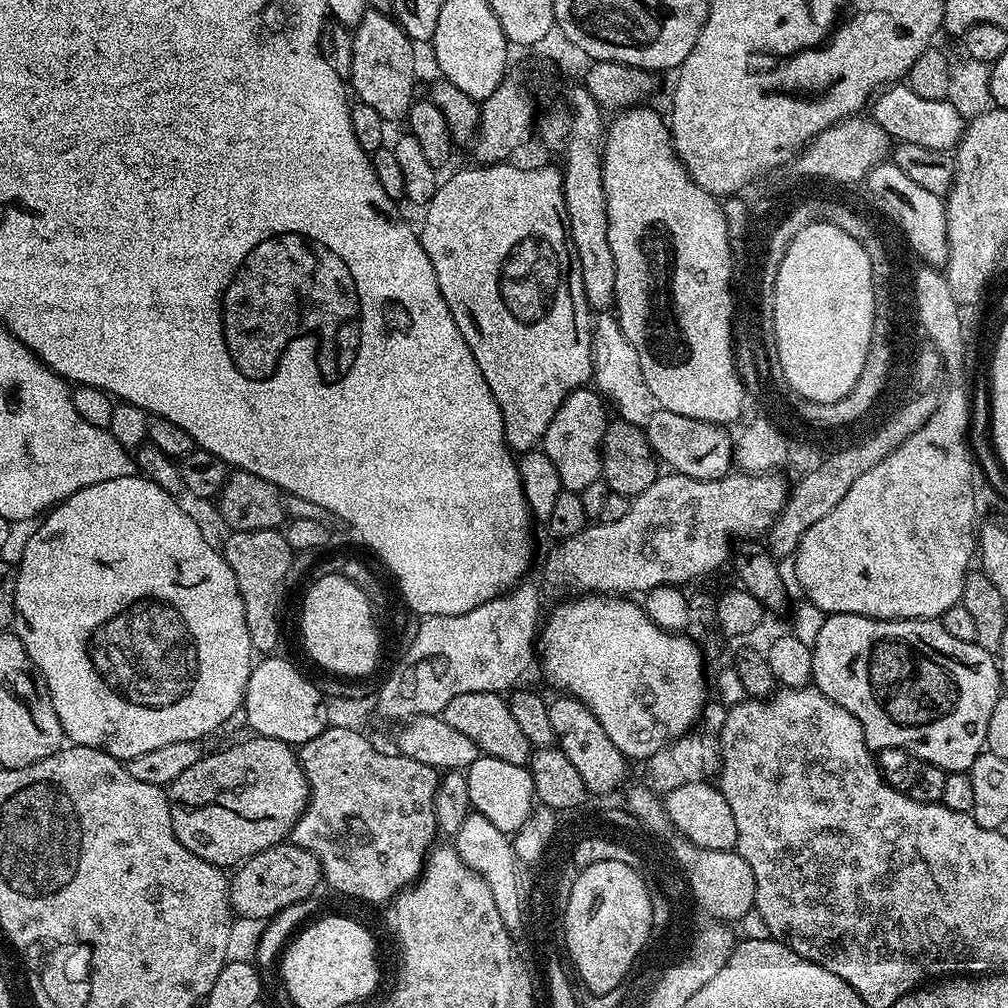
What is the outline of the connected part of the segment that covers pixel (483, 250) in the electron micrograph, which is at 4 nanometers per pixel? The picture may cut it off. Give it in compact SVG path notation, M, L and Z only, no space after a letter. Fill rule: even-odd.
M513 162L471 166L456 172L448 181L437 187L434 198L423 209L424 221L418 224L418 235L422 242L422 250L426 250L426 258L430 258L430 266L434 266L434 274L438 274L438 290L442 290L442 298L446 298L446 306L450 306L450 314L454 314L454 322L458 322L458 330L462 330L462 338L466 338L466 346L470 346L470 354L474 354L474 362L478 362L478 370L482 370L482 378L486 378L486 386L494 394L498 406L502 410L504 437L513 453L528 452L543 441L546 426L558 414L558 406L574 390L585 387L593 379L592 329L593 317L590 315L588 299L582 286L582 270L578 266L578 254L574 250L574 242L568 233L568 215L564 201L564 173L559 167L551 168L544 164L541 168L519 168Z

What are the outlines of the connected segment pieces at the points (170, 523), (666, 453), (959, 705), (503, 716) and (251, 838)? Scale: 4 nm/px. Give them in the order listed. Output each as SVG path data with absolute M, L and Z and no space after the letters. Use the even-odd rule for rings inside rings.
M139 474L110 478L110 482L86 486L61 504L55 505L35 525L36 533L29 538L16 568L14 631L22 646L26 646L26 654L30 654L37 672L46 682L54 702L54 714L58 714L58 722L62 722L65 737L73 744L108 752L121 762L133 760L138 754L146 754L146 750L158 750L158 746L170 746L170 742L200 742L203 736L218 731L235 712L237 715L241 711L246 682L252 673L254 649L246 630L246 610L238 590L238 581L234 579L234 570L230 570L224 560L223 551L217 545L215 548L204 537L199 522L180 502L177 497L162 490L162 486Z
M657 407L646 427L652 451L661 461L669 464L673 473L689 476L695 480L719 480L729 475L734 464L734 450L720 448L718 434L710 430L710 422L686 418L686 414L674 414Z
M834 612L825 615L818 638L812 643L811 649L813 658L811 683L822 694L826 694L826 698L830 698L835 704L842 706L842 710L846 710L850 714L854 714L854 718L858 718L858 722L862 726L862 734L866 738L869 748L873 750L905 748L917 761L938 766L946 774L968 772L974 760L981 752L985 751L986 726L990 726L990 714L1002 694L1002 685L997 657L986 651L981 644L961 642L959 638L946 634L946 630L942 630L942 626L936 620L875 620L872 616Z
M471 692L458 694L450 698L442 713L444 720L470 738L485 756L493 756L511 765L525 766L531 761L534 751L532 743L522 734L518 722L514 722L514 714L510 714L508 701L498 692Z
M255 734L249 737L249 740L240 740L221 752L201 755L194 766L178 774L178 778L174 778L174 782L166 788L170 818L178 842L182 842L186 850L198 854L198 858L221 870L239 866L254 854L287 841L292 827L296 825L296 819L308 805L308 779L297 749L274 738Z

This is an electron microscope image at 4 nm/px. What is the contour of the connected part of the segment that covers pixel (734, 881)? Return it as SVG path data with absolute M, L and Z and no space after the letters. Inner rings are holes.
M672 834L668 840L668 848L676 859L675 867L687 884L691 899L702 911L716 922L738 922L747 912L756 906L756 883L754 870L750 870L750 862L733 850L706 850L702 846L694 846L685 836Z

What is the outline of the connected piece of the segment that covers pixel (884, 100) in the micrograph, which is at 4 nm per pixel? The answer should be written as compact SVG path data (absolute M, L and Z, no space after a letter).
M904 82L885 87L871 101L871 108L871 120L882 126L882 130L886 130L886 134L893 141L922 146L935 152L951 153L960 143L960 136L966 127L965 118L955 109L952 101L918 98L918 94L914 94L914 90L910 90Z

